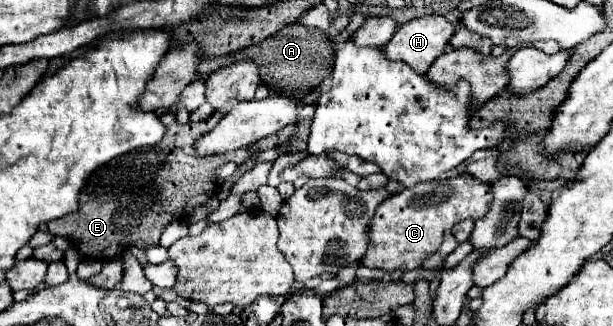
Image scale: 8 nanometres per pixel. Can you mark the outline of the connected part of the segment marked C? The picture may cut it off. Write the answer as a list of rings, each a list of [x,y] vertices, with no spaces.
[[[457,174],[445,180],[423,182],[413,188],[405,188],[379,206],[371,220],[371,248],[361,258],[363,266],[393,270],[415,270],[423,264],[427,254],[433,254],[441,242],[445,230],[451,230],[461,220],[479,220],[489,212],[493,202],[493,190],[489,182],[481,182],[471,174]]]

